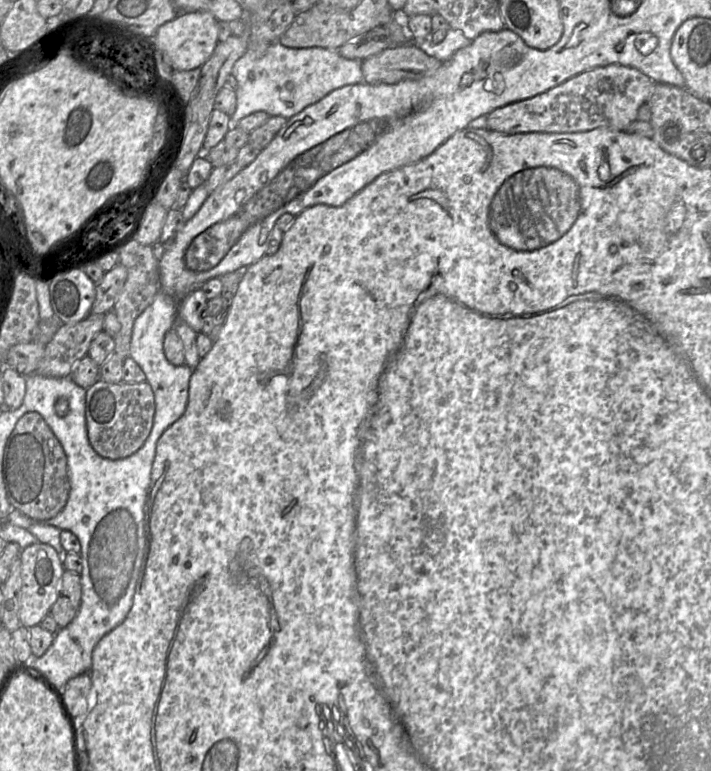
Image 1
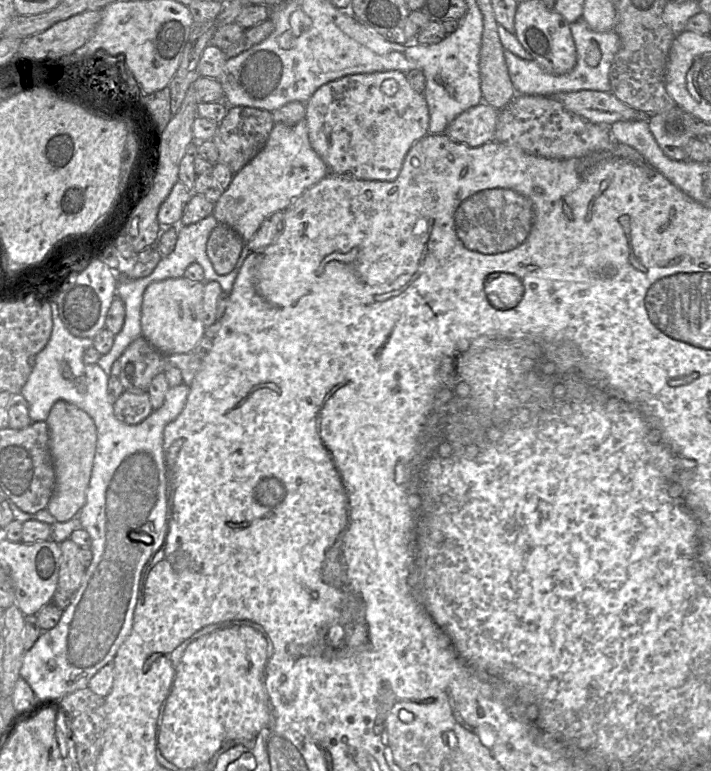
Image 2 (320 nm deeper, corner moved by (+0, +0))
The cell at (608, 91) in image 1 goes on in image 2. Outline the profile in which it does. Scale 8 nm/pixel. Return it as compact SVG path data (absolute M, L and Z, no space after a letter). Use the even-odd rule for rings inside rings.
M481 102L459 114L446 128L452 140L470 147L494 141L498 109Z

